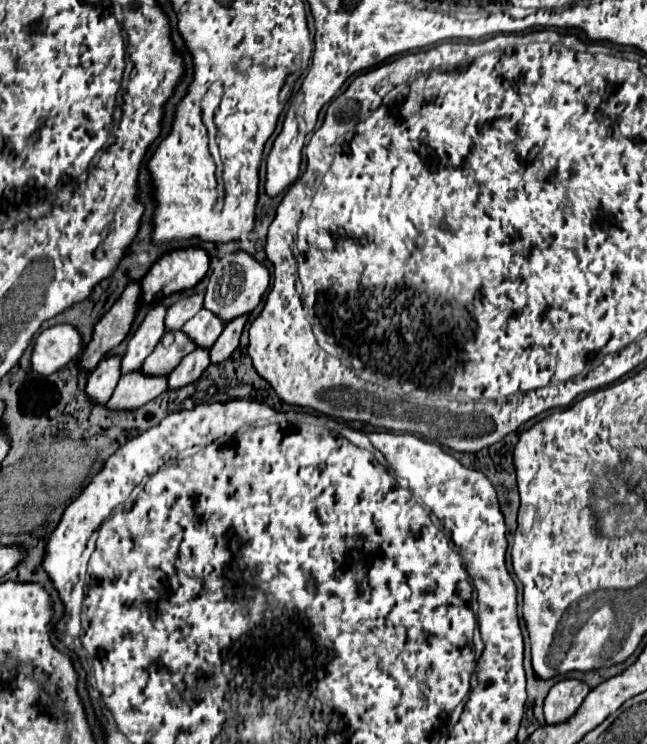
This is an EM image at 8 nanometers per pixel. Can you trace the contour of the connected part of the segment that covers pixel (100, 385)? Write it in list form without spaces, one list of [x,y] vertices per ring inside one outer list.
[[[106,357],[90,373],[90,377],[86,381],[86,389],[84,389],[90,403],[104,405],[110,399],[116,383],[120,379],[120,359],[122,357]]]

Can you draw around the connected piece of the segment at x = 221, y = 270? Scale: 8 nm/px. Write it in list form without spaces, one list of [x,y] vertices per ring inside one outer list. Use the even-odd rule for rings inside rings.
[[[238,251],[238,253],[226,255],[224,259],[218,261],[218,265],[210,275],[210,283],[204,295],[204,309],[212,311],[222,323],[230,323],[240,315],[248,315],[260,303],[262,295],[268,289],[268,283],[270,283],[268,269],[258,261],[254,261],[248,253]]]

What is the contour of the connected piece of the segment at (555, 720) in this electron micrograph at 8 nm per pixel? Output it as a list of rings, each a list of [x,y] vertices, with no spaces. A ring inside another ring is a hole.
[[[564,679],[556,683],[544,699],[544,717],[548,725],[566,723],[582,705],[590,687],[576,679]]]

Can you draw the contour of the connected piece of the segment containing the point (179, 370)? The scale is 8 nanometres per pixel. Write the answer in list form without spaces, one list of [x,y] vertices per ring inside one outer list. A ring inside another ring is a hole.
[[[194,349],[190,355],[186,355],[180,365],[168,375],[168,389],[174,391],[174,389],[182,389],[194,381],[200,379],[200,375],[204,373],[204,369],[210,365],[210,359],[208,359],[208,351],[200,351],[200,349]]]

